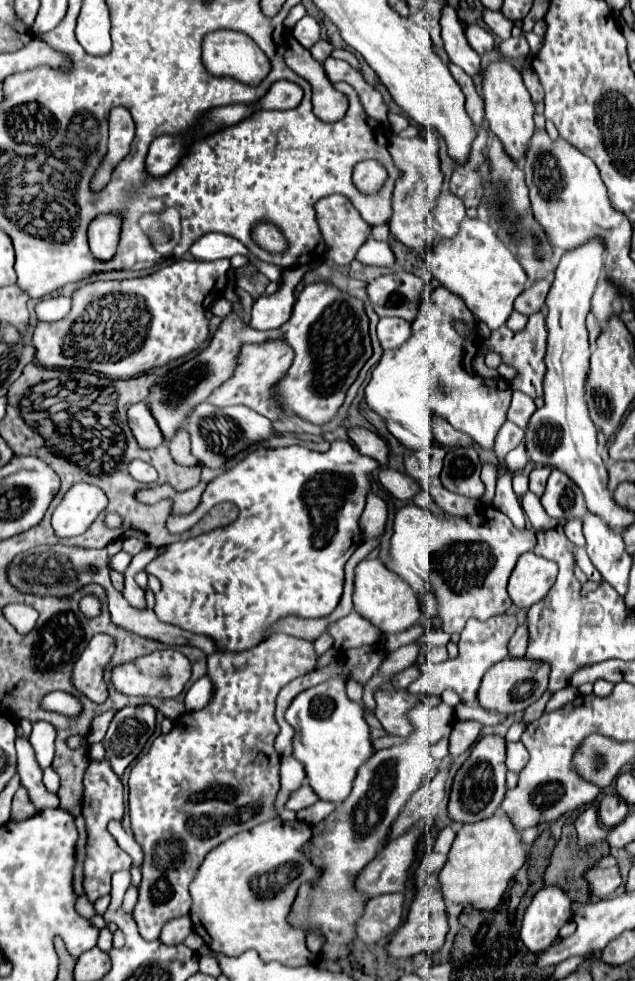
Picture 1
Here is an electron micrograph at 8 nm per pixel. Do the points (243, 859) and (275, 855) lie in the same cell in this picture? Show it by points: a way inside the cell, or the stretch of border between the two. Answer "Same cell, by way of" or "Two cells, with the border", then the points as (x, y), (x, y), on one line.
Same cell, by way of (259, 851)

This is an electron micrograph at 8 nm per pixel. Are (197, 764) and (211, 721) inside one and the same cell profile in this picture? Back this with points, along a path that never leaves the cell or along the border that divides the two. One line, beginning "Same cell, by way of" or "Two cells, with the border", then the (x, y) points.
Same cell, by way of (202, 743)

